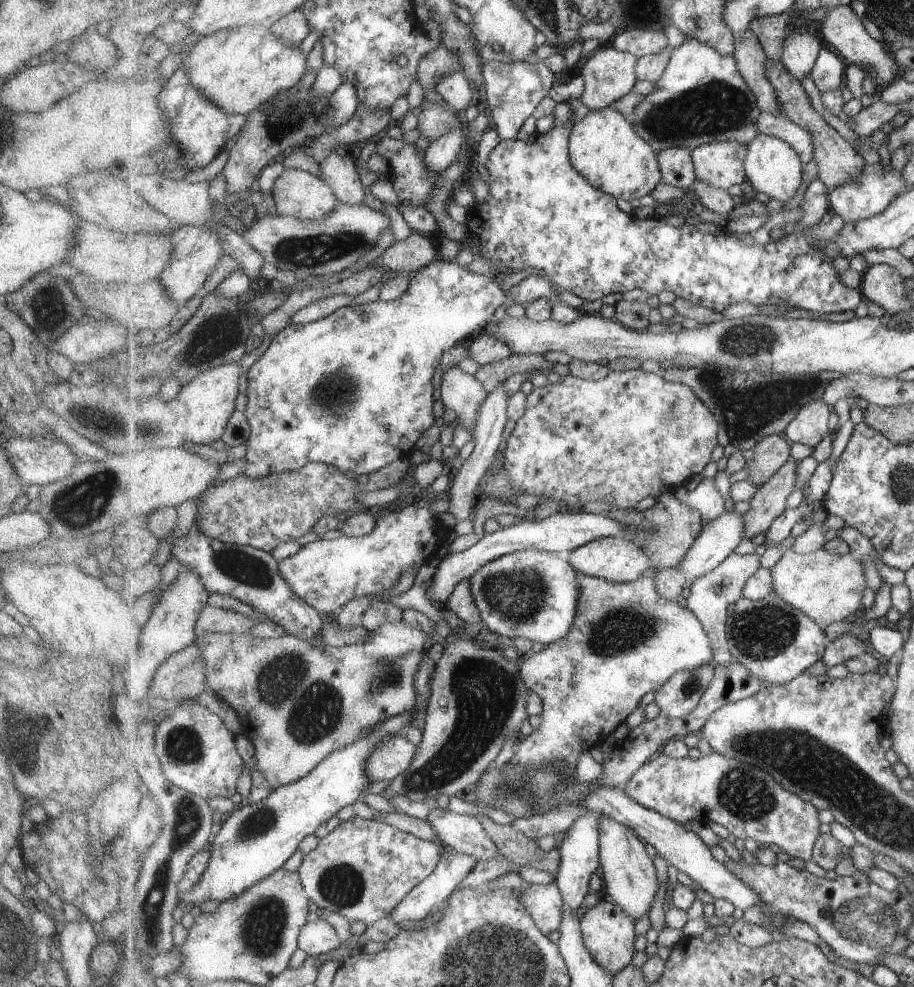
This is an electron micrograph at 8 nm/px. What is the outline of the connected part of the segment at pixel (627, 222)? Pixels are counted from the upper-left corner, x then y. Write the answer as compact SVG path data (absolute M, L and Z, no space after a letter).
M568 98L557 104L557 108L555 108L555 112L553 112L553 126L551 126L547 132L534 132L529 135L526 140L501 140L490 152L486 160L485 166L489 172L489 199L475 203L472 207L467 209L469 213L467 226L469 227L469 232L471 232L470 237L473 238L475 242L479 242L479 253L477 256L494 262L499 268L497 275L499 280L504 276L525 270L525 268L532 268L543 272L543 275L555 288L559 286L590 302L595 302L595 300L599 300L599 298L605 298L605 296L609 296L609 294L617 294L617 292L631 292L631 290L635 290L635 288L645 290L648 296L660 296L661 292L669 290L683 301L690 301L699 307L704 306L705 308L711 308L711 310L715 310L715 312L725 312L727 306L743 304L743 302L749 302L753 305L761 304L761 306L763 306L763 304L769 304L769 302L773 302L775 306L779 306L779 304L783 302L783 304L787 304L787 306L791 306L791 308L811 310L817 312L817 314L835 314L835 312L849 312L849 310L855 310L861 302L865 302L862 286L858 286L855 289L845 286L843 280L841 280L841 274L839 274L837 268L833 266L833 258L827 256L827 254L823 254L823 250L817 248L817 242L819 242L819 240L813 238L813 236L809 236L809 234L803 234L803 230L811 230L813 226L823 225L821 222L823 216L825 216L827 212L831 213L831 188L829 188L821 178L817 177L813 179L808 185L804 195L803 204L801 204L802 216L796 222L801 232L789 232L789 230L787 230L785 238L781 238L781 240L777 240L777 242L768 242L766 245L745 246L741 237L737 238L735 234L731 234L732 232L721 232L721 234L701 232L701 229L697 227L697 223L685 223L680 228L677 228L677 226L673 226L673 224L667 224L667 222L663 222L663 220L659 220L659 218L653 218L648 214L643 218L639 218L634 213L626 214L617 207L617 198L613 198L610 194L605 194L605 192L599 190L599 187L587 182L586 178L583 178L583 174L575 170L575 166L573 166L573 162L571 162L569 146L572 129L567 129L565 124L567 124L572 114L577 114L570 104L573 99L577 100L577 98Z

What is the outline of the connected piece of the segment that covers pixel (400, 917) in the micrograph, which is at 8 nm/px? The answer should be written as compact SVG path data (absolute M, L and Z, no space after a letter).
M446 848L443 851L441 862L435 868L435 872L429 878L426 878L425 881L421 882L419 886L416 886L410 894L407 894L406 898L403 898L403 902L389 914L389 920L393 924L403 927L427 918L430 914L429 912L435 906L439 908L443 907L447 900L449 900L449 897L459 888L459 884L473 872L473 868L477 864L478 862L475 856Z

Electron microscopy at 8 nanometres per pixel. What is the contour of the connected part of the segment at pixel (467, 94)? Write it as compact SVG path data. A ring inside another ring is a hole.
M461 71L447 74L441 78L436 92L442 96L454 111L467 110L473 102L473 86Z

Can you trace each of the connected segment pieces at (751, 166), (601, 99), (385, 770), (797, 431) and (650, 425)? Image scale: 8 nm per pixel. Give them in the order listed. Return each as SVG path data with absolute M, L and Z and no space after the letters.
M763 133L749 144L745 166L746 177L757 192L763 192L769 198L785 204L795 196L795 192L801 186L803 164L798 151L791 144Z
M608 42L603 44L594 56L591 55L589 60L586 60L579 75L584 82L579 99L589 108L590 112L611 106L613 102L617 102L619 98L623 98L625 94L633 90L638 80L636 76L638 59L634 54L617 50Z
M404 734L385 740L375 748L373 756L367 762L369 782L381 780L389 782L397 778L409 768L411 760L415 758L415 752L417 752L417 745L409 742Z
M813 400L797 412L783 436L792 444L799 442L814 449L823 438L831 434L831 408L825 400Z
M641 369L609 371L609 374L600 380L585 380L569 374L561 377L559 382L549 382L545 386L533 387L529 394L525 394L525 400L525 413L516 421L516 429L506 440L506 448L501 458L517 490L531 496L541 496L544 499L553 498L569 504L580 502L583 506L590 502L607 502L611 507L635 510L635 506L639 506L639 502L645 500L647 496L659 498L666 492L682 492L684 484L693 476L701 474L705 466L713 460L713 450L719 444L719 423L707 405L700 402L700 398L691 387L683 382L669 382L659 374L648 373Z

